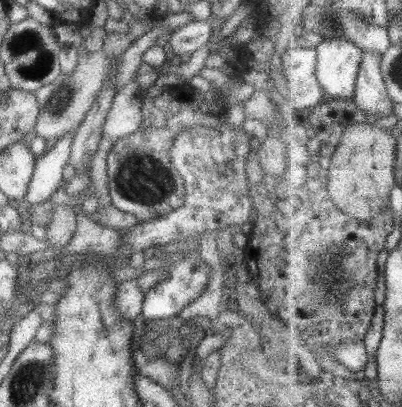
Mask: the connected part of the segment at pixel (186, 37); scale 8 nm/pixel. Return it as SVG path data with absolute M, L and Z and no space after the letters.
M193 20L190 23L173 30L168 35L166 50L170 55L180 56L182 53L192 53L205 43L212 43L213 36L210 25L205 20Z

